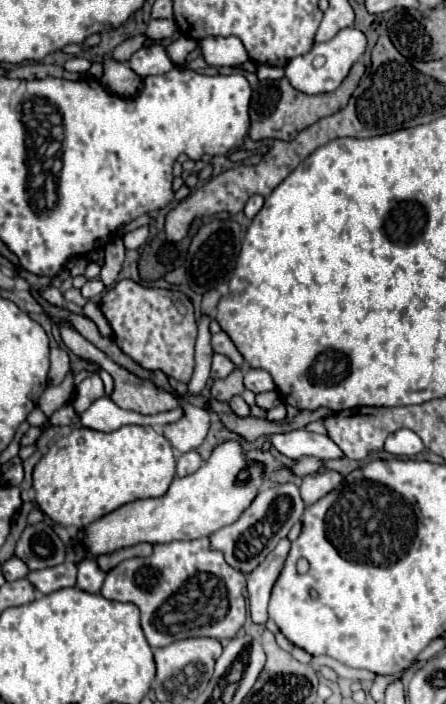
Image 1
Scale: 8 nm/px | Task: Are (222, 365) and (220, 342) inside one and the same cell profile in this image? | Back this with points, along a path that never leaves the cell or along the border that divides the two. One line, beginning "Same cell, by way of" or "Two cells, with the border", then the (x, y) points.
Two cells, with the border (215, 353), (222, 353), (224, 354), (224, 356), (229, 356), (230, 360), (234, 361), (235, 368)

